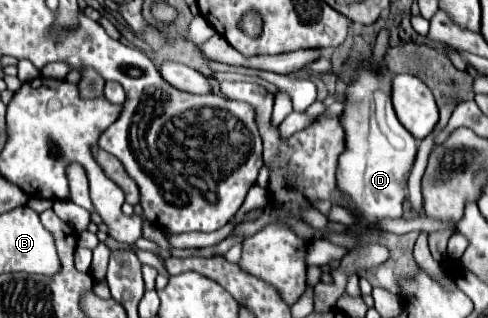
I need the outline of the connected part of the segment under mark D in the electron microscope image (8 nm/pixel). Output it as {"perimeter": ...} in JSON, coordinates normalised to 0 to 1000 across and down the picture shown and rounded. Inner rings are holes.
{"perimeter":[[[758,211],[754,223],[738,223],[734,242],[717,261],[713,280],[713,336],[701,355],[701,387],[709,399],[709,475],[693,500],[693,588],[717,613],[713,651],[725,657],[750,708],[766,708],[787,682],[824,682],[824,632],[834,619],[834,597],[826,585],[832,544],[842,535],[852,494],[852,437],[820,393],[811,355],[799,324],[799,236],[795,230],[766,230]]]}

